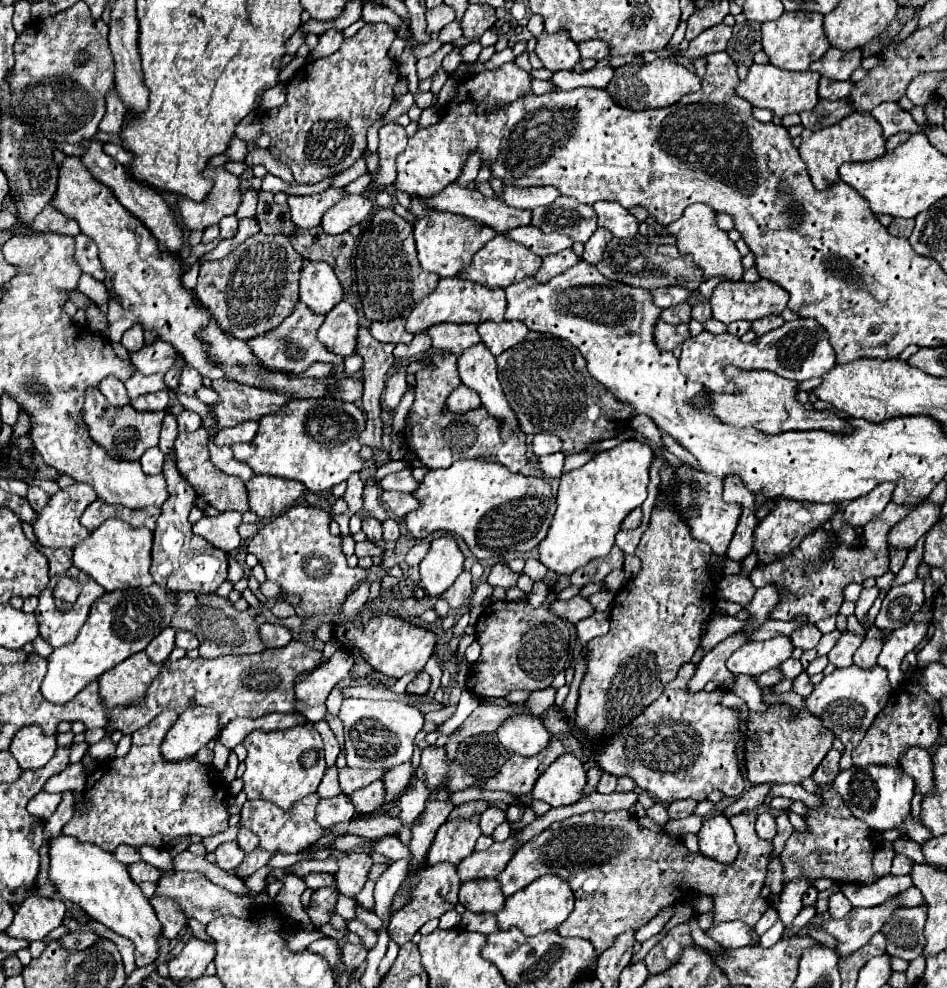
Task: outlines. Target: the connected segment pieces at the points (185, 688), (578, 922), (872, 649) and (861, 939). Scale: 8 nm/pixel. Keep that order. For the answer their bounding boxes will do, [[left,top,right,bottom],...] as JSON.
[[110,639,328,735],[496,811,774,959],[854,637,882,667],[822,887,922,957]]

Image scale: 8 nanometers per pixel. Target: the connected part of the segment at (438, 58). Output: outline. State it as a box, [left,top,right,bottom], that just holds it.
[418,43,454,81]

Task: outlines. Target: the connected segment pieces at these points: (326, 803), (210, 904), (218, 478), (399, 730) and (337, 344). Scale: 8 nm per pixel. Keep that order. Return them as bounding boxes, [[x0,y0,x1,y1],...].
[[316,793,354,827],[156,873,252,925],[176,427,248,511],[338,699,424,769],[318,301,358,357]]

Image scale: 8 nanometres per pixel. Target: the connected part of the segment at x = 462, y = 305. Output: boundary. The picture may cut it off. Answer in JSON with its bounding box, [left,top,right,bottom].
[406,277,506,333]

